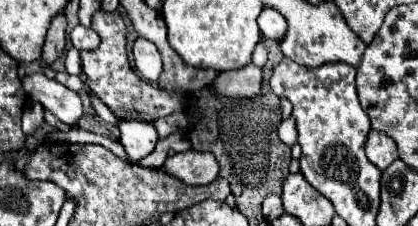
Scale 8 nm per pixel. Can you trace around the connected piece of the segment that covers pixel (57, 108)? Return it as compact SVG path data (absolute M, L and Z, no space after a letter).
M43 73L25 75L21 83L29 99L43 103L43 107L51 111L61 123L75 125L79 121L83 113L83 103L77 91L57 83L55 79L47 79Z

